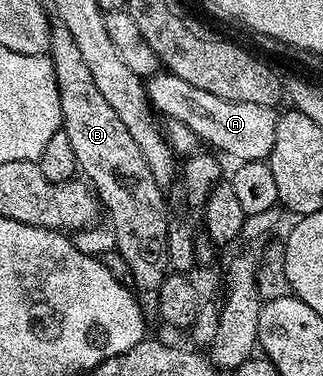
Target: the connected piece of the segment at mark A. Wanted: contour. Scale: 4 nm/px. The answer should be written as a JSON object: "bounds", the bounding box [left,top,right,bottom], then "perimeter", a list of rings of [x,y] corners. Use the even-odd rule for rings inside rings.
{"bounds":[146,70,276,162],"perimeter":[[[167,70],[147,77],[146,87],[148,103],[161,117],[190,126],[197,139],[209,149],[217,153],[225,152],[226,155],[233,156],[233,161],[236,162],[267,160],[276,133],[276,108],[254,106],[254,102],[230,102],[226,98],[218,98],[218,94],[210,94],[199,86],[190,86],[190,82]]]}

